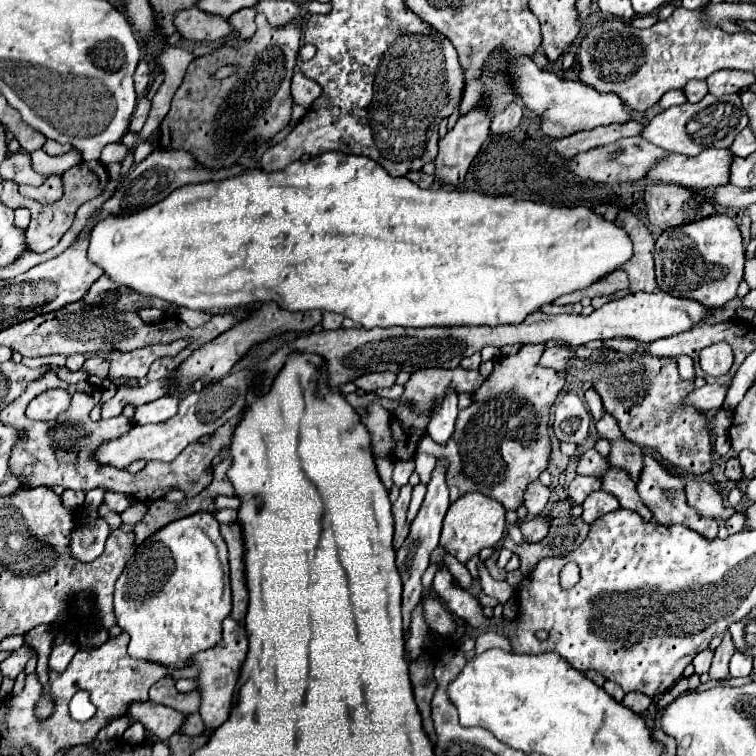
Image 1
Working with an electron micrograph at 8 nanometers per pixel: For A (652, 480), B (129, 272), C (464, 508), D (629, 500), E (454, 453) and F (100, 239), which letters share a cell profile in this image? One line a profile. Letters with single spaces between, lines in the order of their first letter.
A
B F
C
D
E

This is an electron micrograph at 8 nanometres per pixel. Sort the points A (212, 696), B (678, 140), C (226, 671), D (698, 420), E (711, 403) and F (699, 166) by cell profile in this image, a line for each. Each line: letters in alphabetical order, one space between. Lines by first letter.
A C
B
D
E
F

